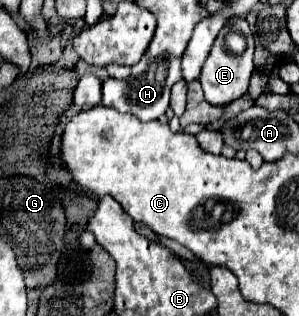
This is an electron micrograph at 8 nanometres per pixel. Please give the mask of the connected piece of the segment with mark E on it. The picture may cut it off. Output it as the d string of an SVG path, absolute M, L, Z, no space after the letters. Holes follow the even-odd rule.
M236 20L236 22L228 24L226 28L222 28L222 32L218 34L218 38L212 44L212 50L210 50L208 58L206 58L204 68L202 68L202 74L200 74L200 84L202 84L204 98L206 98L208 104L212 104L212 106L226 106L226 104L242 98L248 92L250 76L252 76L252 70L254 70L252 54L254 54L254 38L252 38L252 32L250 32L246 20ZM228 32L240 32L246 38L246 50L244 50L244 54L236 56L236 54L232 54L232 52L226 50L224 36Z

